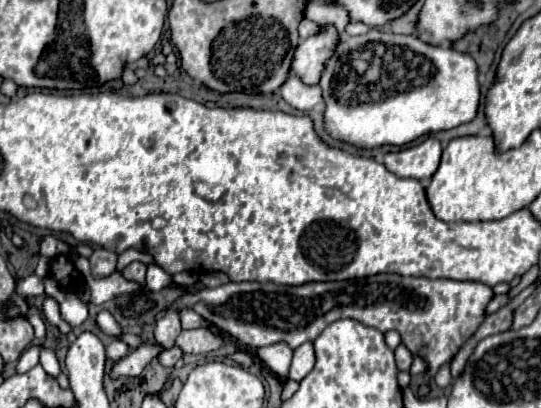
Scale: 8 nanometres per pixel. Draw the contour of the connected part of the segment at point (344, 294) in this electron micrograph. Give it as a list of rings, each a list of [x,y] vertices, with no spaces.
[[[376,274],[360,280],[342,280],[342,282],[312,282],[302,286],[280,286],[274,282],[228,282],[216,288],[204,288],[198,294],[180,296],[168,314],[156,322],[156,342],[170,350],[180,334],[180,318],[178,308],[192,308],[208,322],[214,322],[222,332],[236,338],[242,346],[258,350],[262,346],[270,346],[276,342],[286,342],[290,348],[296,348],[308,340],[316,340],[316,336],[332,322],[340,318],[352,318],[366,326],[378,328],[380,332],[396,330],[402,336],[402,344],[412,352],[412,356],[420,356],[426,362],[426,374],[430,378],[436,376],[440,366],[454,360],[464,342],[474,336],[474,332],[482,326],[486,318],[486,306],[492,300],[492,288],[482,282],[458,282],[458,280],[430,280],[430,278],[410,278],[400,274]]]

